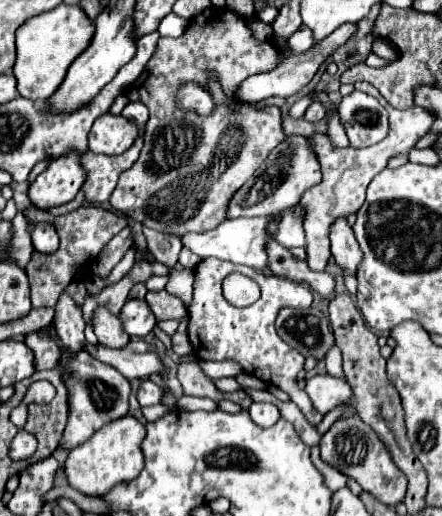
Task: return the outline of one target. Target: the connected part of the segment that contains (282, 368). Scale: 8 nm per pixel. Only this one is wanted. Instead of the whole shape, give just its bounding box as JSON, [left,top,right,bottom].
[188,257,322,427]

